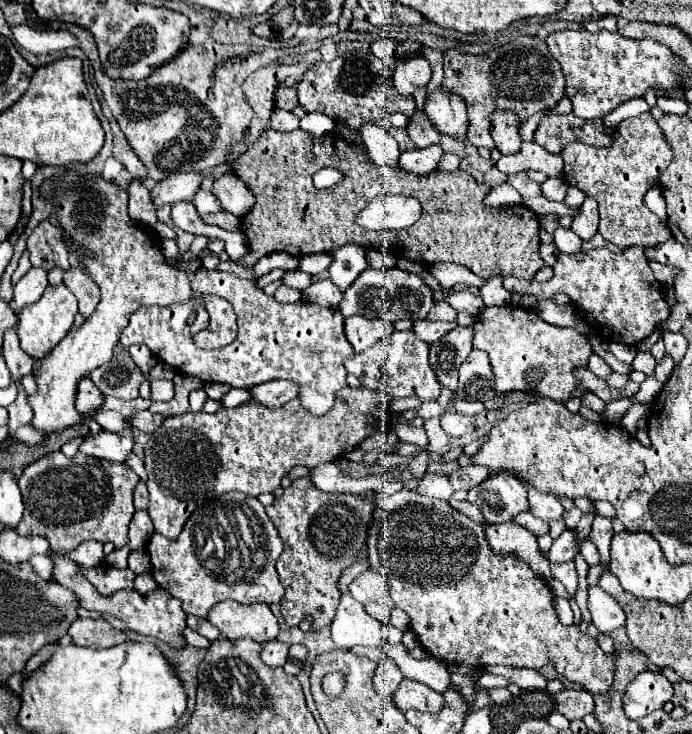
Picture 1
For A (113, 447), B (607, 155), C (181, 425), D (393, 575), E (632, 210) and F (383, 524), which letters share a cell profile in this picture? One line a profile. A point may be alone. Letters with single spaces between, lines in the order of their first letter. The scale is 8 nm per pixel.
A
B E
C
D F

